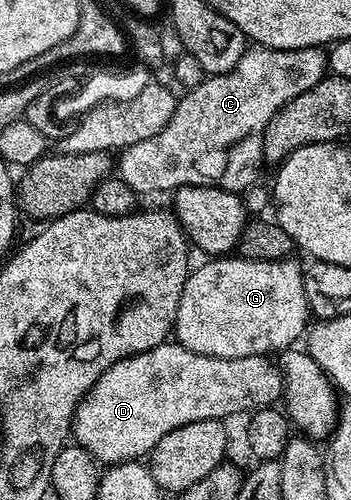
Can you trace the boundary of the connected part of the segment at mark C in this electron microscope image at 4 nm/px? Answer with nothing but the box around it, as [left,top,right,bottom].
[118,44,329,194]

